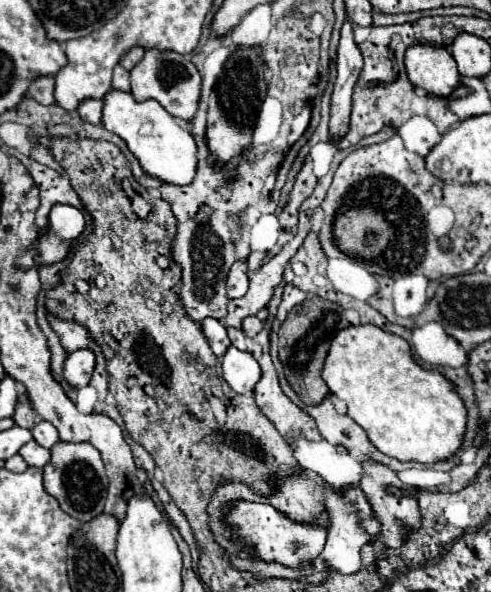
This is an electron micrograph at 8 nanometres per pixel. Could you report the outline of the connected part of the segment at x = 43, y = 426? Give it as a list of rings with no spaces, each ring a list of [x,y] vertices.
[[[40,421],[32,429],[32,435],[34,435],[36,443],[42,445],[42,447],[46,447],[46,449],[50,449],[54,443],[58,443],[58,431],[56,431],[56,427],[50,425],[50,423],[46,423],[46,421]]]

